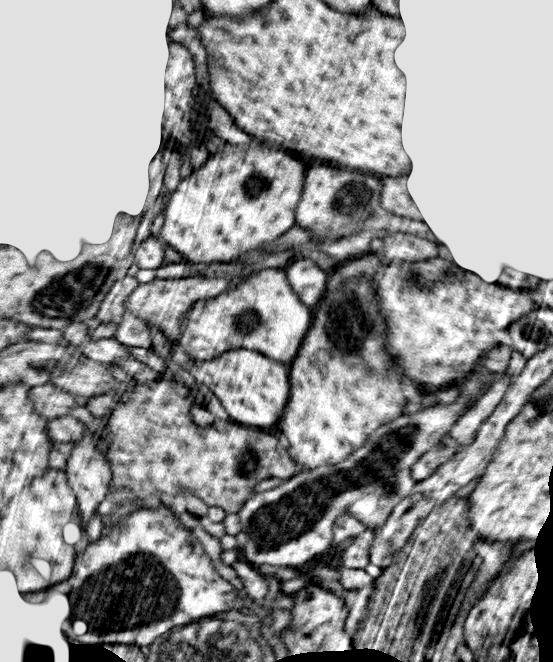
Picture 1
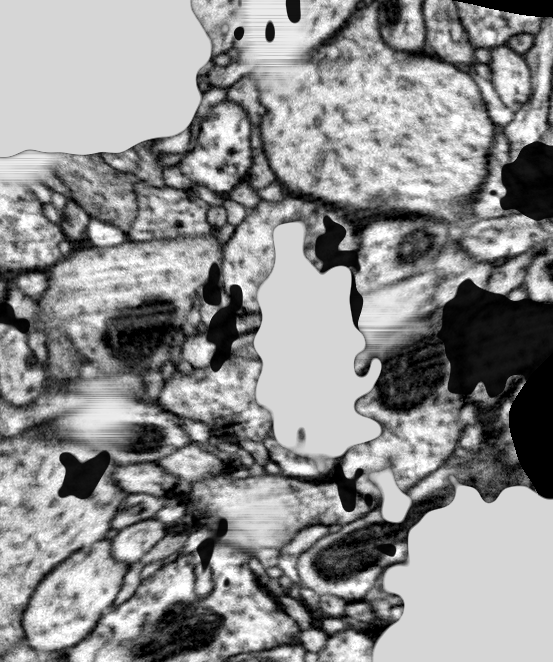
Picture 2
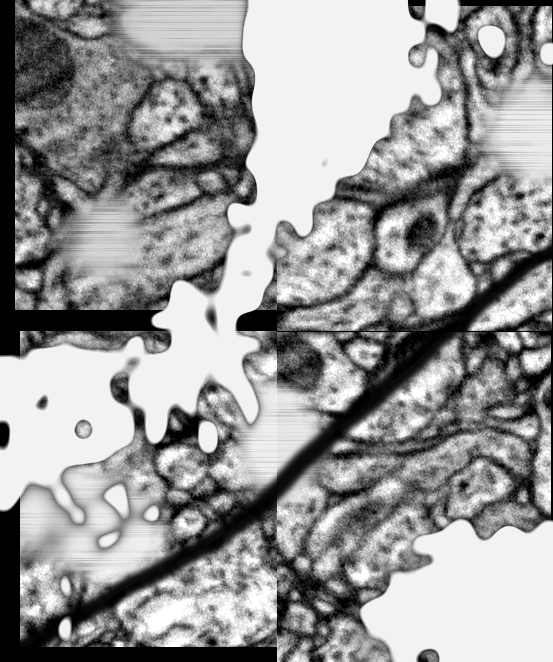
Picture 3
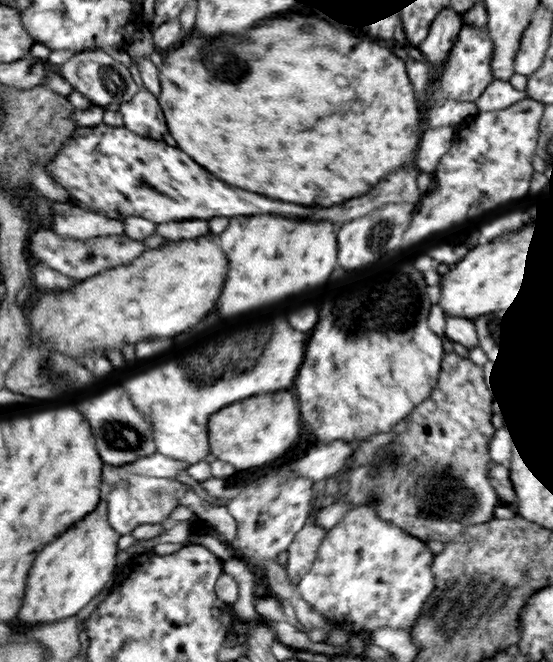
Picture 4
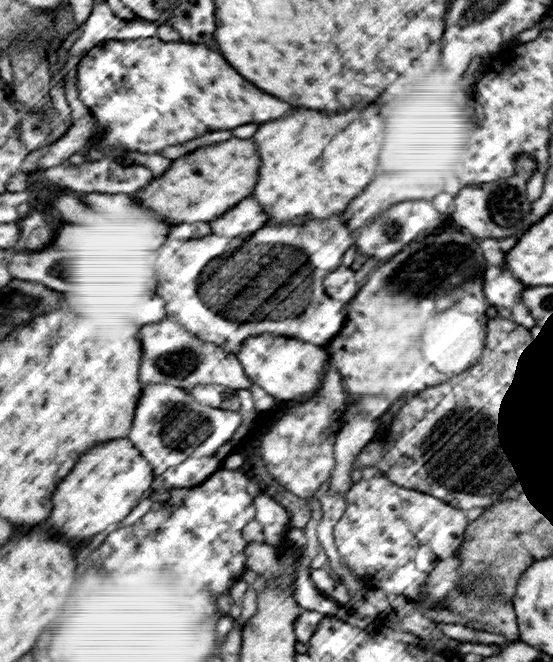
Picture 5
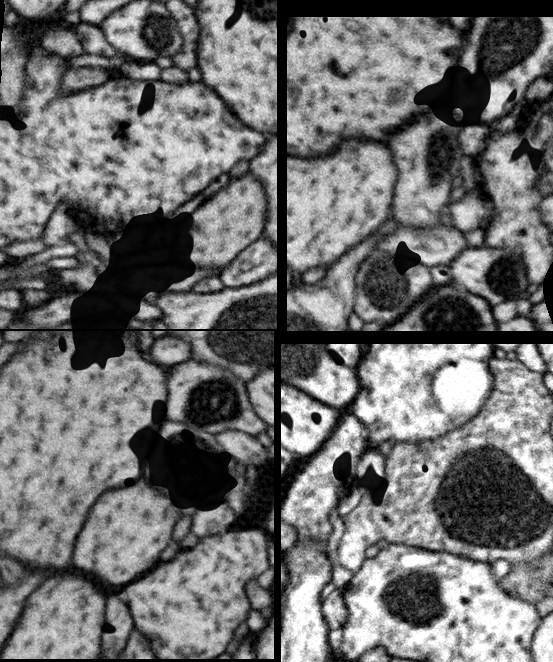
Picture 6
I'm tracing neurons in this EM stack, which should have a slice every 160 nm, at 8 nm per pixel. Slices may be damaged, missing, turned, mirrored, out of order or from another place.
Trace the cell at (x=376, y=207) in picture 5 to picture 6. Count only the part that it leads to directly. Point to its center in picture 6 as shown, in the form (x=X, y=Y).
(x=438, y=247)

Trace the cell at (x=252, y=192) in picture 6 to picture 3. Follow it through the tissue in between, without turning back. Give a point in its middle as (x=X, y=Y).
(x=146, y=262)

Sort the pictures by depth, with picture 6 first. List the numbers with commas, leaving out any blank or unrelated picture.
6, 5, 4, 3, 2, 1

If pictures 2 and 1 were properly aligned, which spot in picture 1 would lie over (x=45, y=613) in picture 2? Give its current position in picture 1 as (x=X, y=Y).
(x=16, y=544)

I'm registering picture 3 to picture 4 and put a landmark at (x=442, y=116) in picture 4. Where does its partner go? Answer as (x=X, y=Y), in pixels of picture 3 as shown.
(x=487, y=94)

